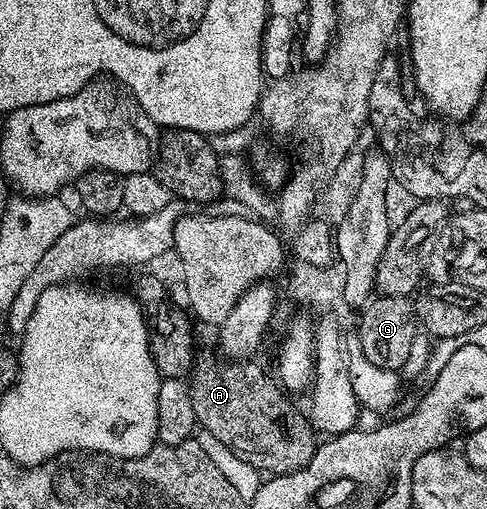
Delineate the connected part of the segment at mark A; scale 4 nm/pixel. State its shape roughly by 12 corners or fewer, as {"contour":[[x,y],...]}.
{"contour":[[254,364],[192,371],[198,426],[263,475],[312,460],[316,431]]}

